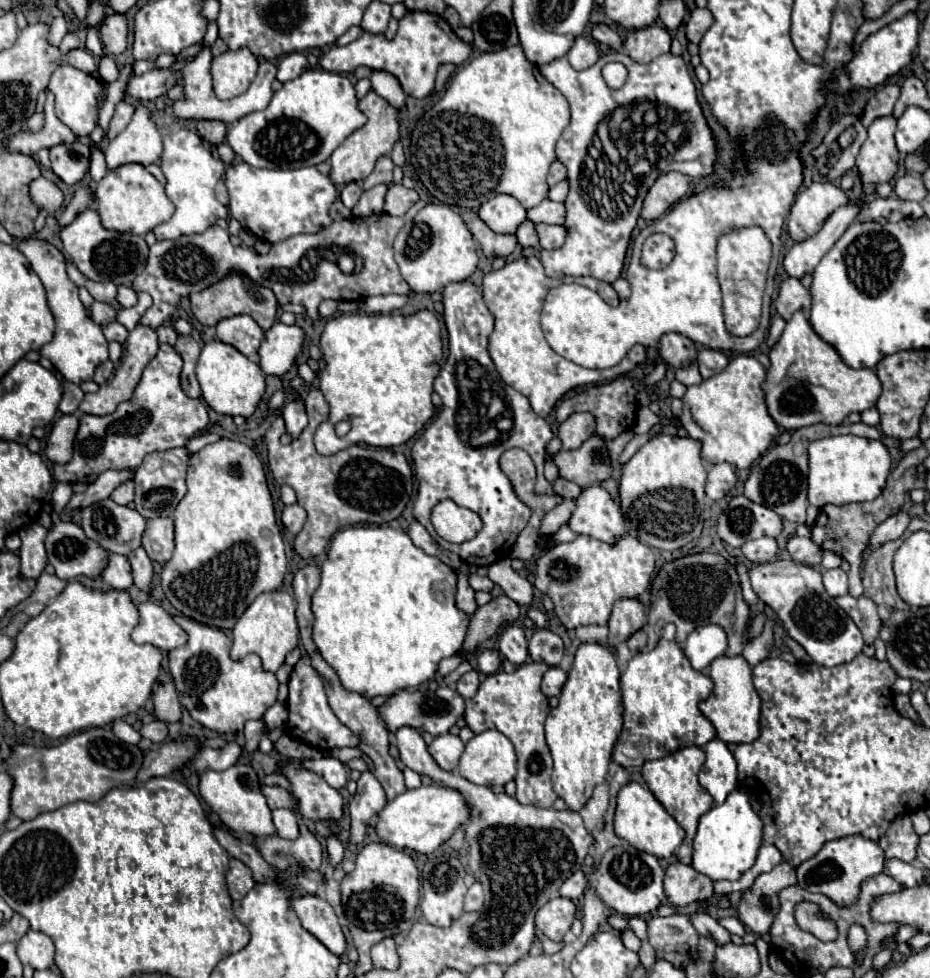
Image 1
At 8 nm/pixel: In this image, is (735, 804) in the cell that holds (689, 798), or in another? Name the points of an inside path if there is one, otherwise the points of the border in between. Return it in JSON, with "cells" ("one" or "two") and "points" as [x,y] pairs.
{"cells":"two","points":[[692,864],[693,842],[694,837],[697,833],[700,817],[702,817],[704,813],[707,813],[714,805]]}

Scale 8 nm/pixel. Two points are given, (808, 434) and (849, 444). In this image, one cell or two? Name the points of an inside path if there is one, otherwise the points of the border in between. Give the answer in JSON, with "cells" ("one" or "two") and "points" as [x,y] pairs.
{"cells":"two","points":[[809,504],[808,447],[812,441],[819,441],[820,439],[836,435],[850,434],[874,441],[886,442]]}

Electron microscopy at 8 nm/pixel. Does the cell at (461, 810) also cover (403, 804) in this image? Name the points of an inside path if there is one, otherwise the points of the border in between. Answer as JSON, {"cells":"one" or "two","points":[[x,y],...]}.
{"cells":"one","points":[[423,802],[414,800]]}

